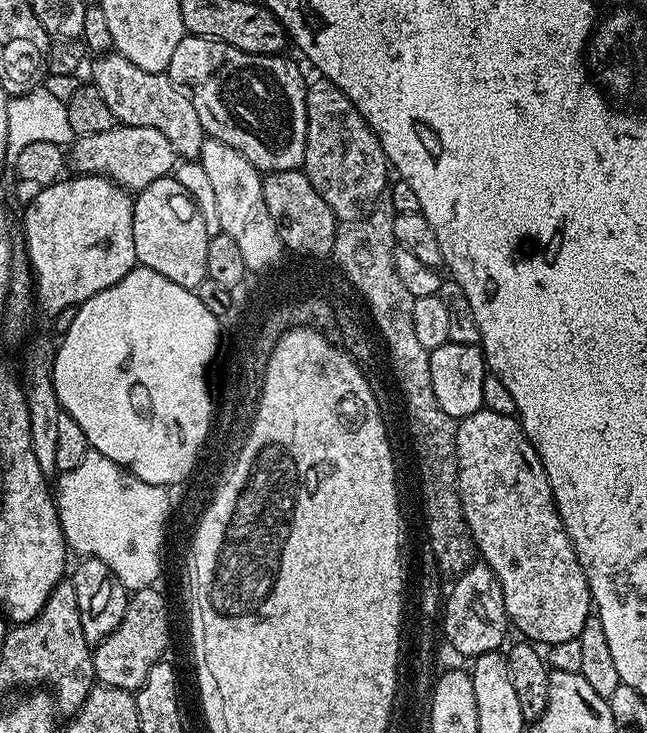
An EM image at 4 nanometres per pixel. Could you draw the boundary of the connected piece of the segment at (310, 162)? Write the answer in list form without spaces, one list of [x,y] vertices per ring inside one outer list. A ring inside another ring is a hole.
[[[316,78],[313,84],[311,81],[307,85],[307,90],[308,125],[302,170],[310,178],[310,186],[322,194],[326,206],[330,206],[337,221],[359,220],[365,209],[379,201],[389,187],[388,155],[382,150],[380,140],[366,118],[362,118],[354,102],[350,102],[350,98],[346,98],[346,94],[342,94],[334,82]]]

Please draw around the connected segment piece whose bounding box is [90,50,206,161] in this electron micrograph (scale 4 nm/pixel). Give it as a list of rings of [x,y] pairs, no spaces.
[[[115,50],[97,55],[95,60],[91,83],[95,84],[98,94],[102,94],[106,106],[110,106],[110,114],[114,114],[116,121],[121,125],[146,126],[150,130],[158,130],[166,134],[170,146],[181,161],[199,161],[206,133],[187,91],[173,84],[167,74],[141,70],[139,66],[134,66],[134,62],[130,62],[130,58],[121,56]]]

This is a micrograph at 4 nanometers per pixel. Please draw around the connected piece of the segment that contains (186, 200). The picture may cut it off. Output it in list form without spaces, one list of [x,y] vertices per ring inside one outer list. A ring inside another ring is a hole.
[[[175,175],[158,178],[150,182],[150,186],[135,193],[132,209],[137,265],[162,274],[162,278],[170,278],[170,282],[178,286],[193,290],[208,279],[206,250],[210,238],[206,234],[206,222],[202,222],[198,206],[190,198],[190,194],[182,190]]]

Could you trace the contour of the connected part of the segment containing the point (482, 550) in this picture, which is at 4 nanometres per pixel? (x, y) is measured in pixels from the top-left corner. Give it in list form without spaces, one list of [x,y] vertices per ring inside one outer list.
[[[482,407],[474,414],[464,417],[456,425],[456,461],[458,462],[458,482],[460,483],[460,501],[462,502],[462,510],[464,517],[468,523],[468,529],[472,535],[472,541],[476,543],[476,550],[479,559],[490,566],[490,570],[494,570],[494,574],[498,578],[498,582],[502,586],[502,594],[504,595],[504,605],[506,606],[506,614],[508,615],[511,627],[521,632],[523,639],[528,642],[535,642],[537,645],[551,646],[558,642],[570,642],[571,640],[579,640],[582,634],[582,626],[586,626],[588,617],[593,611],[592,591],[588,588],[588,579],[580,565],[580,559],[576,556],[576,551],[572,545],[572,540],[566,534],[562,518],[556,509],[556,503],[552,497],[550,490],[550,482],[546,478],[546,470],[542,466],[542,462],[536,459],[536,451],[528,436],[524,433],[524,428],[516,416],[507,416],[506,414],[494,414],[494,410]]]

